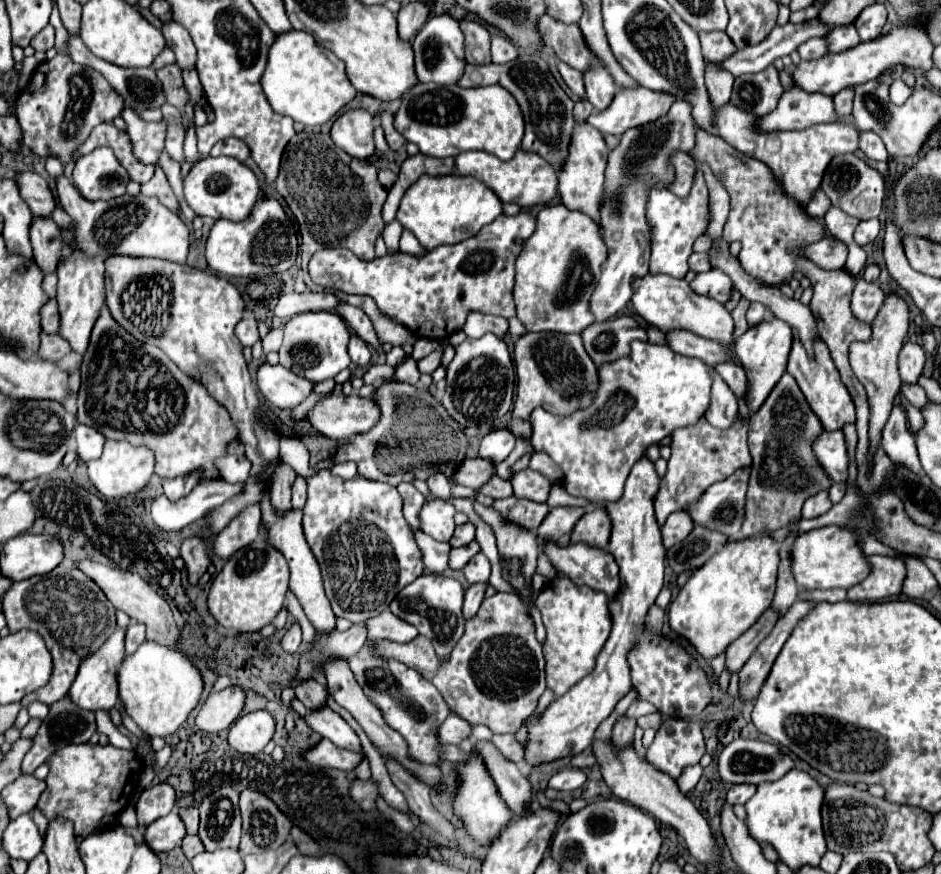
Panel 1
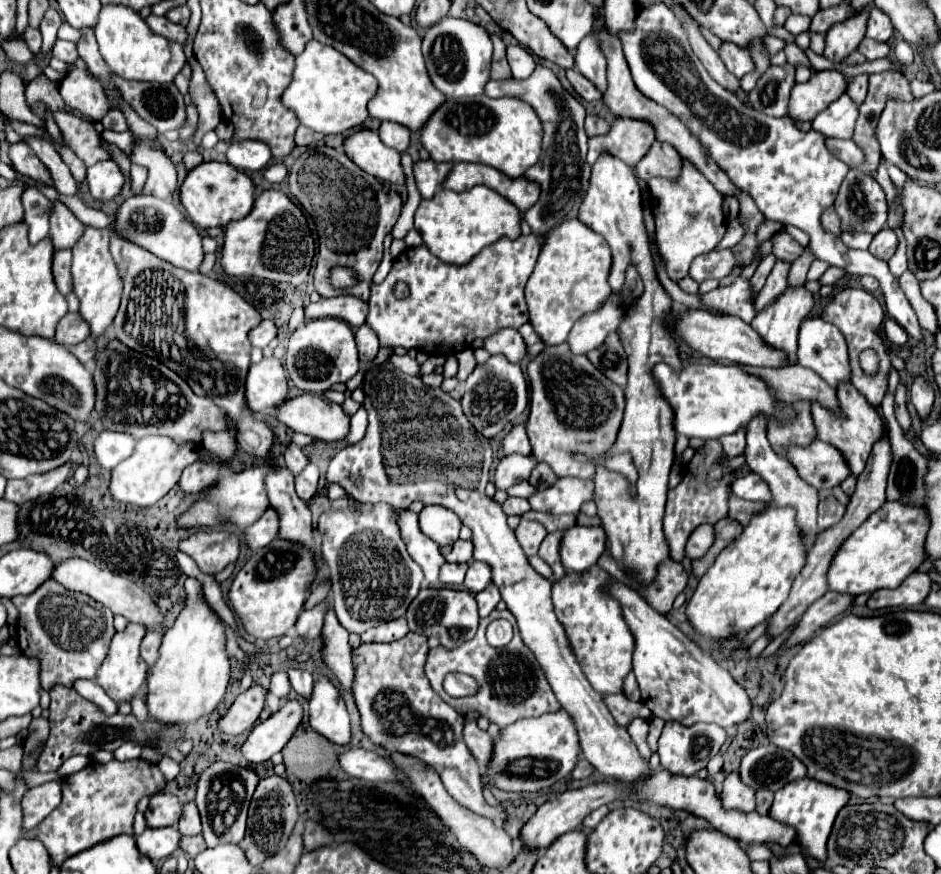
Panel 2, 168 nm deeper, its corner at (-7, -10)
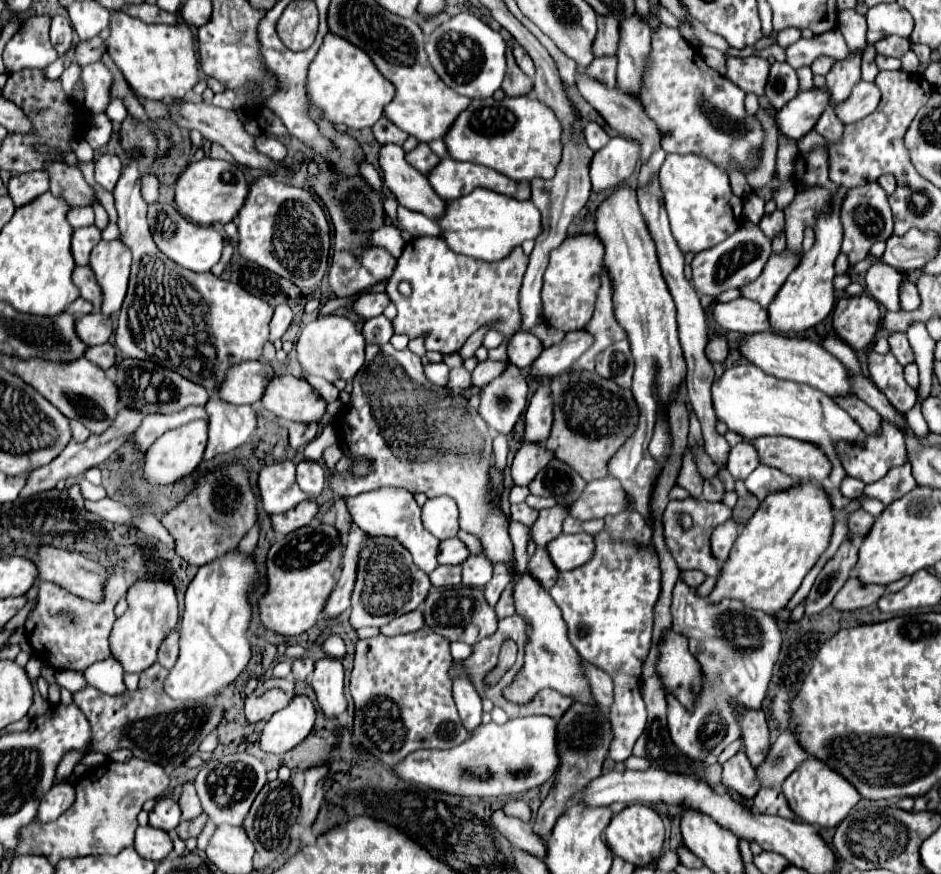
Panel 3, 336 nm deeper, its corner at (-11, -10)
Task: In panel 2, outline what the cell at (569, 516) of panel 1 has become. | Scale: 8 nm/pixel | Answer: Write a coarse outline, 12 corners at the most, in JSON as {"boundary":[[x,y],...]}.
{"boundary":[[551,532],[537,552],[551,566],[555,580],[565,576],[559,560],[563,532]]}

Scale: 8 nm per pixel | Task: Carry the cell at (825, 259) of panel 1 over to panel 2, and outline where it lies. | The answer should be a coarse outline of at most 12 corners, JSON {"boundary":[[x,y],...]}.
{"boundary":[[787,232],[773,236],[773,254],[795,262],[803,252],[799,242]]}

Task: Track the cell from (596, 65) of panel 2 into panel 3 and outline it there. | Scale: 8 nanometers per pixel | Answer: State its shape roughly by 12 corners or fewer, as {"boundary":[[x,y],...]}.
{"boundary":[[597,16],[593,56],[617,52],[617,18]]}

